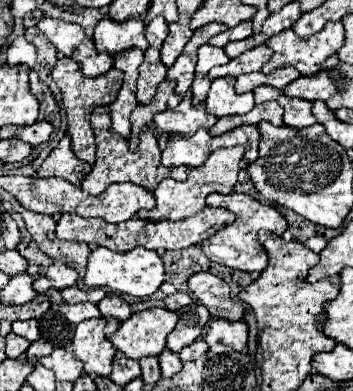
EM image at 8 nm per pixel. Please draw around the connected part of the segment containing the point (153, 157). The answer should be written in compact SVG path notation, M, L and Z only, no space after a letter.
M98 106L92 112L90 122L92 122L94 134L96 134L96 162L94 162L92 172L82 182L82 190L86 194L102 194L114 182L132 182L132 184L138 184L138 186L142 186L142 188L152 192L164 178L186 180L186 176L188 176L188 168L186 166L166 168L166 166L160 164L160 148L158 148L158 140L156 140L152 130L146 130L146 134L140 136L138 150L130 154L128 142L122 136L110 132L110 114L108 114L106 106Z

